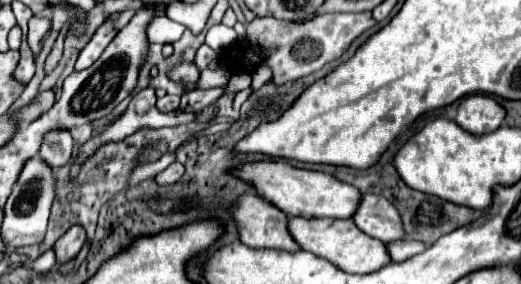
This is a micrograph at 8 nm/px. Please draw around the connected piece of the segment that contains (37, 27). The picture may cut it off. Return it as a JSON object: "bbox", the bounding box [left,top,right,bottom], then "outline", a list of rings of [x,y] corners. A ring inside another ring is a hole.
{"bbox":[29,18,49,54],"outline":[[[31,18],[29,20],[29,46],[35,54],[39,54],[41,50],[41,38],[43,34],[49,30],[49,22],[47,20],[39,20],[39,18]]]}

